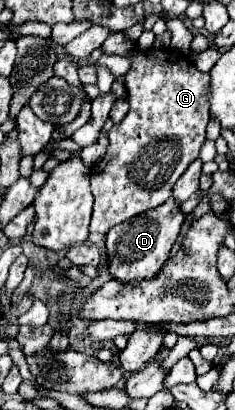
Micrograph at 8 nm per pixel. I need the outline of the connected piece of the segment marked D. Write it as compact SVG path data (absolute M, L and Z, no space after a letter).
M170 198L162 206L114 226L106 236L110 274L116 280L126 280L126 282L138 280L138 278L150 278L158 274L158 270L164 266L164 262L170 256L170 250L180 234L184 220L186 220L186 214L182 214L180 202Z

